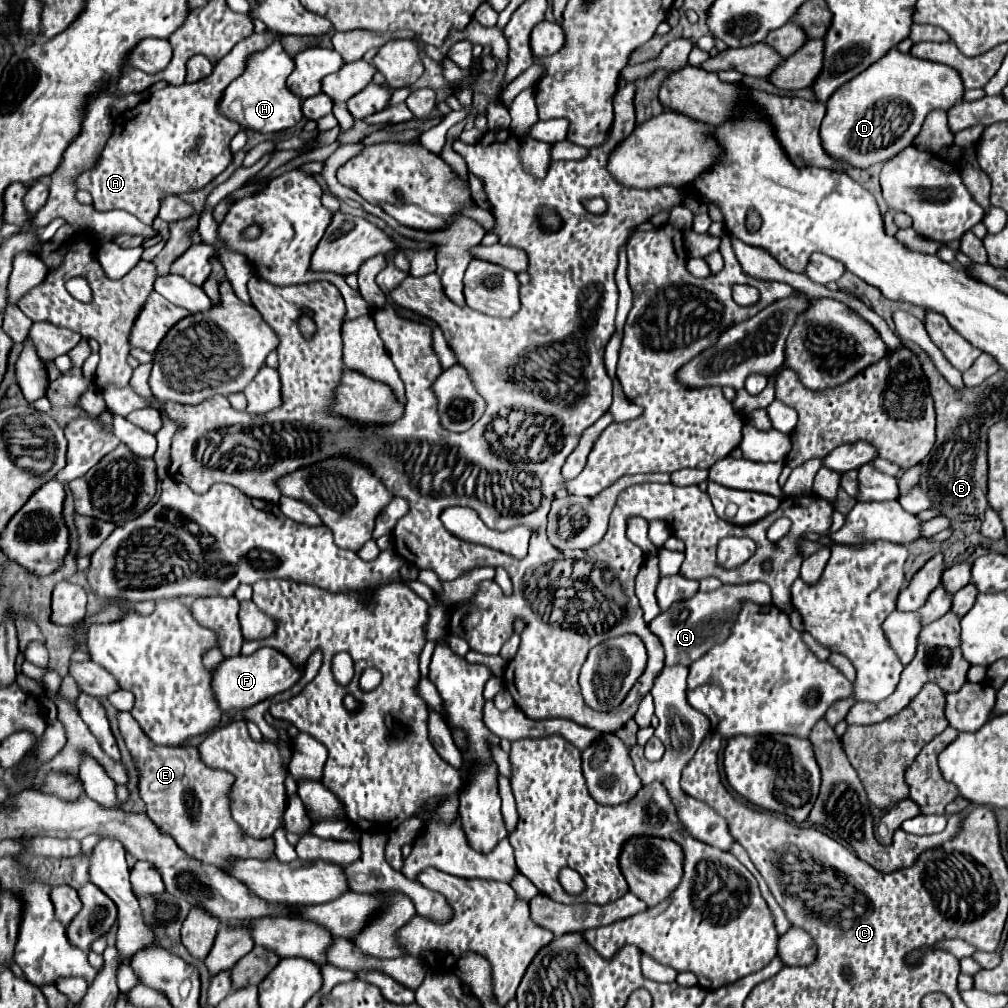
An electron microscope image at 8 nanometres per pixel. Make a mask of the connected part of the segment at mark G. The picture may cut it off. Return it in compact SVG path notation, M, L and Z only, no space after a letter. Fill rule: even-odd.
M743 583L743 585L721 585L715 591L703 593L697 591L695 597L687 601L677 601L671 605L671 609L663 611L659 617L655 617L649 623L651 633L655 633L665 647L665 665L691 665L701 655L705 655L711 647L725 641L729 637L729 629L733 625L733 619L739 611L739 601L753 601L753 603L765 603L765 587L755 583Z

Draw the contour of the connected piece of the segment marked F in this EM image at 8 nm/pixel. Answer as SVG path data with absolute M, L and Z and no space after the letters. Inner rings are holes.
M261 647L253 655L235 655L223 659L213 671L211 671L211 691L215 701L219 703L221 711L243 711L253 707L259 701L271 699L277 693L287 691L293 687L303 673L299 673L283 653L275 651L273 647Z

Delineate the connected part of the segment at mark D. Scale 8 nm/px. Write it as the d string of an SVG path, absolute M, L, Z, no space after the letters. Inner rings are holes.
M889 49L887 55L839 87L827 101L821 145L829 157L851 167L865 169L883 163L913 143L929 111L947 111L961 97L963 83L955 69Z

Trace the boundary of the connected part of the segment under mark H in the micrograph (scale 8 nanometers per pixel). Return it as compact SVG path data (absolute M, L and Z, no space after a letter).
M275 35L273 43L267 49L251 53L251 57L247 57L245 71L223 91L223 97L217 105L219 113L225 115L227 119L237 121L243 129L259 133L275 133L291 129L303 117L301 99L293 95L285 85L285 79L289 77L293 67L295 67L293 59L281 47L281 37Z

